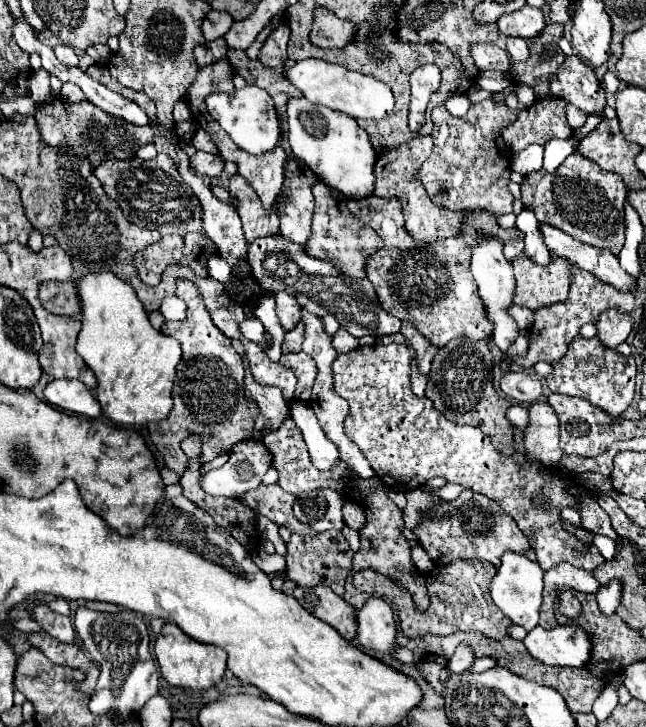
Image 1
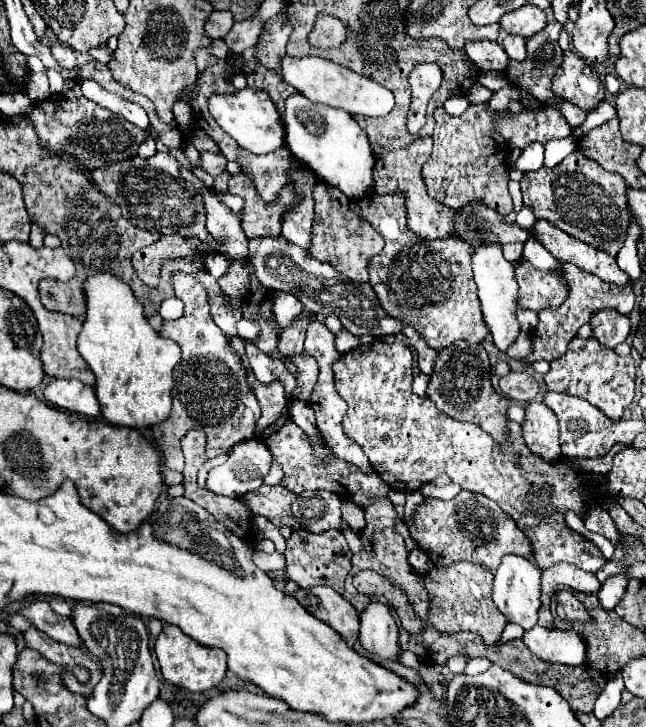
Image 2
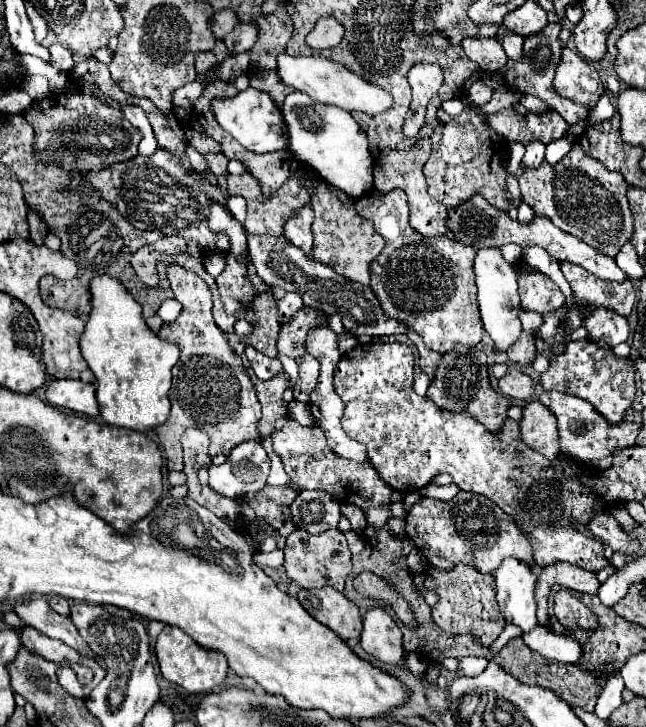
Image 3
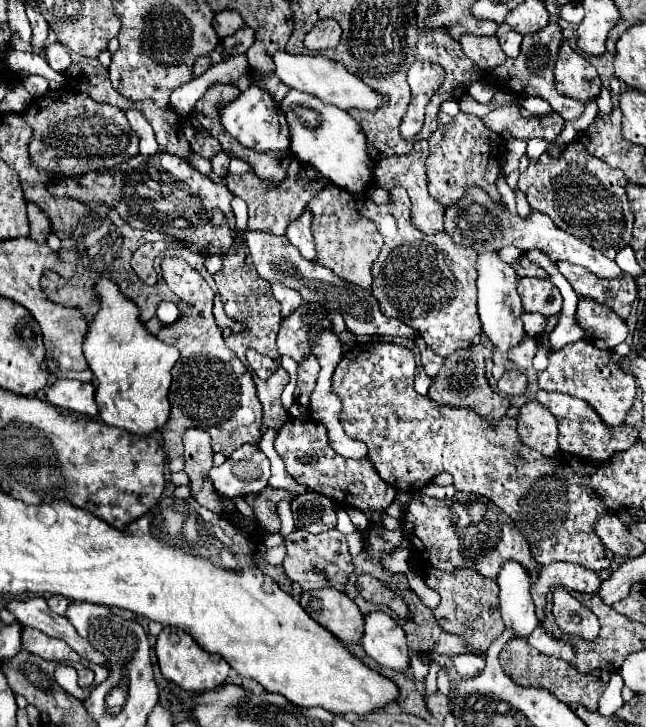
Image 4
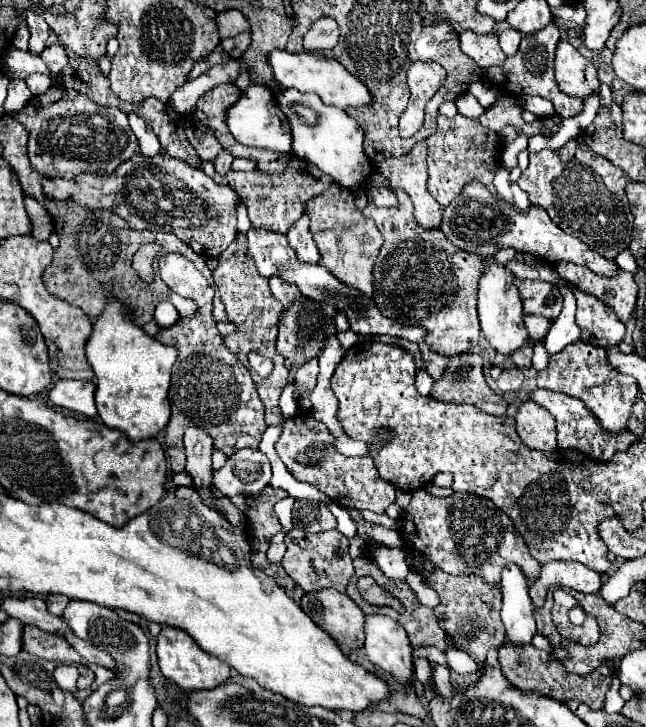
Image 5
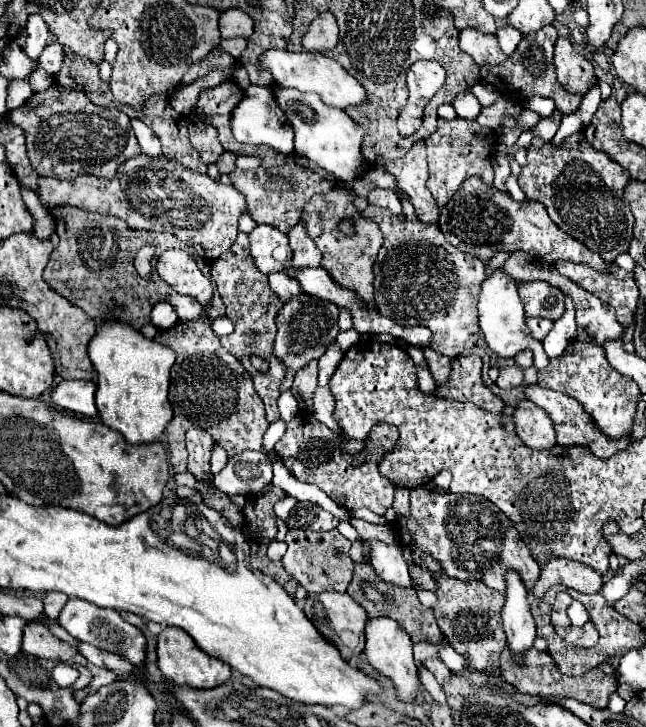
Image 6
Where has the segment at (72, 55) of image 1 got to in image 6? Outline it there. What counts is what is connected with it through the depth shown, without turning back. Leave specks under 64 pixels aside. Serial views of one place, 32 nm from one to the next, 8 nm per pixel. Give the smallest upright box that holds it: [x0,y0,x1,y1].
[40,42,66,76]

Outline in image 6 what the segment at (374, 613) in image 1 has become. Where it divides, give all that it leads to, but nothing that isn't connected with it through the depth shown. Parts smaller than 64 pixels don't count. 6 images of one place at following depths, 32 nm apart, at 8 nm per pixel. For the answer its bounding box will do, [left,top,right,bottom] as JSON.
[366,616,422,702]

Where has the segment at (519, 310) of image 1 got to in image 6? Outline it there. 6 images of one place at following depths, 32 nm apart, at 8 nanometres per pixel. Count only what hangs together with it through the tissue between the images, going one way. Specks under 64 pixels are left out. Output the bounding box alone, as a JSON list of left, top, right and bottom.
[526,318,554,340]

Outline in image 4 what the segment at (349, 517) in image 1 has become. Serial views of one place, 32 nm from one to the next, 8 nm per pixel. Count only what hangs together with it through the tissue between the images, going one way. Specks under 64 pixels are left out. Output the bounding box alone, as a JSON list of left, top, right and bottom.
[344,508,368,530]

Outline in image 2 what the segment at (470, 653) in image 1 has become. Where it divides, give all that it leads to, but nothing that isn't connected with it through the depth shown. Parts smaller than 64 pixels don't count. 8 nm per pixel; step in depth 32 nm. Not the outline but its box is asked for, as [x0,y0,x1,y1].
[446,654,468,674]

